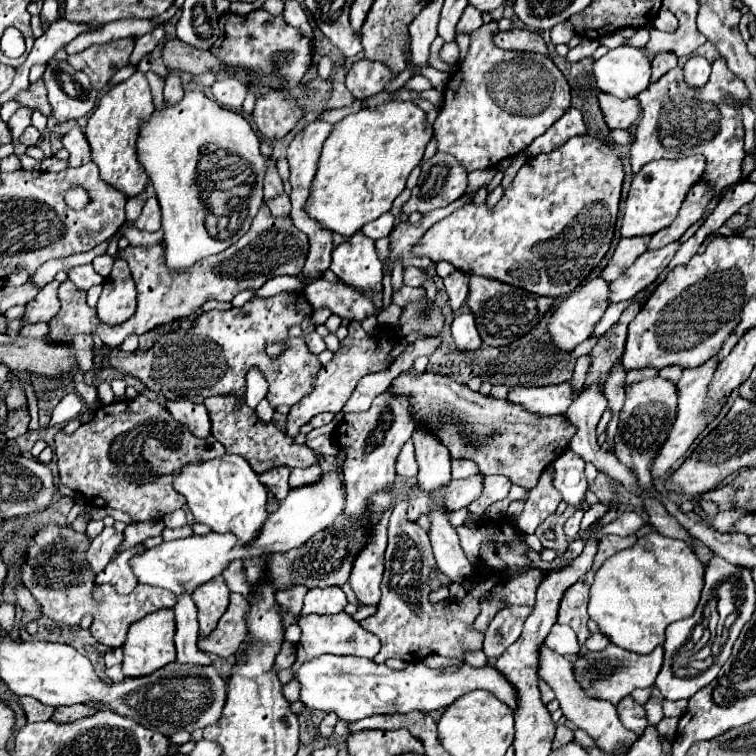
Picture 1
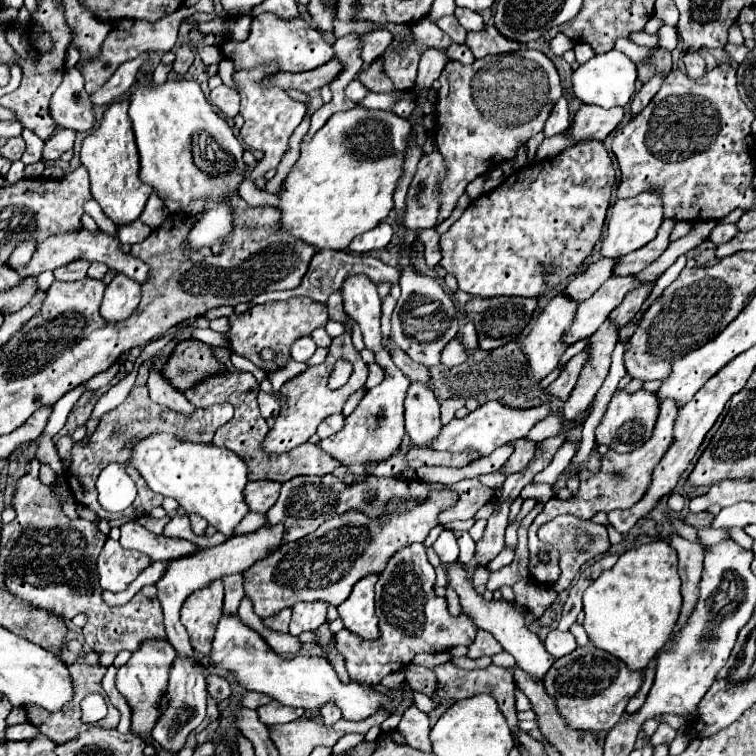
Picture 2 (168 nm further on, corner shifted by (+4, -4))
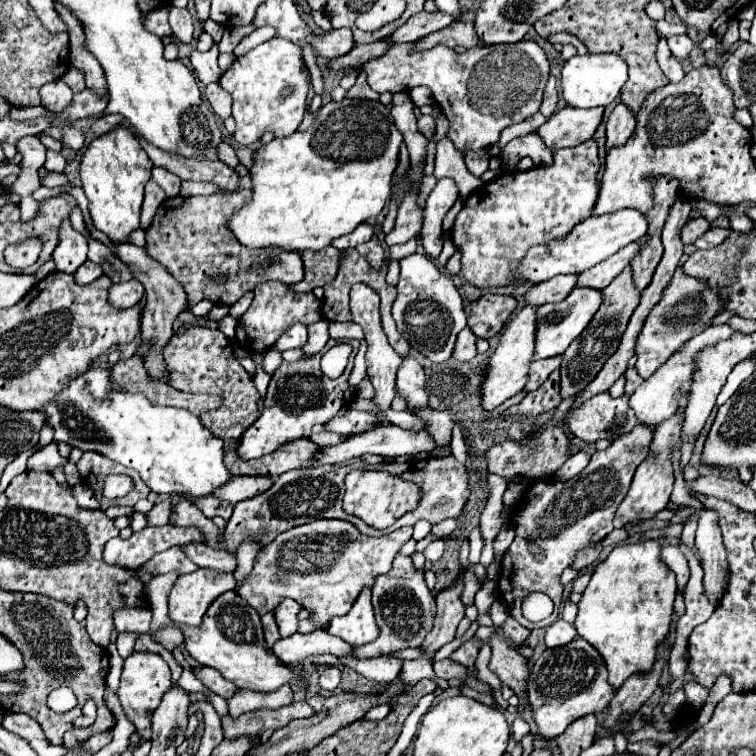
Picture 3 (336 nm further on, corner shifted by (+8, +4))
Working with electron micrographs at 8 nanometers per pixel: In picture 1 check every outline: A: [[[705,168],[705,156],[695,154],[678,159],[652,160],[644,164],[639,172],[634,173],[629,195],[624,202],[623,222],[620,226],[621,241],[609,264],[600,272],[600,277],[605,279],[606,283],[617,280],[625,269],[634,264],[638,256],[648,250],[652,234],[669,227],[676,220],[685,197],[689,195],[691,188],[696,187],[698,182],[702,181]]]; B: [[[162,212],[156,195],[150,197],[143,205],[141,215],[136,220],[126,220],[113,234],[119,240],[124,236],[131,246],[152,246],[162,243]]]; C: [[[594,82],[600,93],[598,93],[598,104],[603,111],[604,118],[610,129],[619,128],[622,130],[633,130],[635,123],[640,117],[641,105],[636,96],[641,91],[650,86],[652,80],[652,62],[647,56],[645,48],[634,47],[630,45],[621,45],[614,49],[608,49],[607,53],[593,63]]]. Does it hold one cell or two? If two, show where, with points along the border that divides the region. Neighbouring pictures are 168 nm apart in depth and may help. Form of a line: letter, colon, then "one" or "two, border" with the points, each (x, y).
A: two, border (651, 235), (643, 234), (622, 237)
B: two, border (161, 229), (149, 232), (130, 227), (124, 235)
C: two, border (600, 91), (621, 98), (635, 97)

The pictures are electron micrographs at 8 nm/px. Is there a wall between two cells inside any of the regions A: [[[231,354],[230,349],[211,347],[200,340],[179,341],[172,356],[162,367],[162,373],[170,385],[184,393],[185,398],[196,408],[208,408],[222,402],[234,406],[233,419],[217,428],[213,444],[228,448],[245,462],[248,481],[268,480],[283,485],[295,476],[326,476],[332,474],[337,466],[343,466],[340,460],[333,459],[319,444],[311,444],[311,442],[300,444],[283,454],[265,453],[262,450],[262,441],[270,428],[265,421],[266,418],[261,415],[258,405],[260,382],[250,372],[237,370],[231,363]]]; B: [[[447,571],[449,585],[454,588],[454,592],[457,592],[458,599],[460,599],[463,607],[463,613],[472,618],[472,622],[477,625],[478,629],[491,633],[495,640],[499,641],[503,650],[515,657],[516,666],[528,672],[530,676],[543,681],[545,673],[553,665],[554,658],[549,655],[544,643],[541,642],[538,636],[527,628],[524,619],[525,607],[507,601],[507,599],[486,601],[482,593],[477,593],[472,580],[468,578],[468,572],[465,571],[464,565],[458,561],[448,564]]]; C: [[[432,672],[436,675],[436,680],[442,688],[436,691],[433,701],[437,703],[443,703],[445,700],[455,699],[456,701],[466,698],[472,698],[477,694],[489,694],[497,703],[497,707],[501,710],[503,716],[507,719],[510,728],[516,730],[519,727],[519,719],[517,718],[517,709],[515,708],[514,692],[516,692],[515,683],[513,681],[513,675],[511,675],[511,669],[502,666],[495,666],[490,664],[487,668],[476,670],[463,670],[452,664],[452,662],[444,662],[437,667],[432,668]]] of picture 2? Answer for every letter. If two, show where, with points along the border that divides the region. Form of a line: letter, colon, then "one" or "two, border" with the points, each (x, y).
A: two, border (212, 347), (212, 353), (220, 361), (223, 369), (217, 374), (207, 375), (183, 392)
B: one
C: one

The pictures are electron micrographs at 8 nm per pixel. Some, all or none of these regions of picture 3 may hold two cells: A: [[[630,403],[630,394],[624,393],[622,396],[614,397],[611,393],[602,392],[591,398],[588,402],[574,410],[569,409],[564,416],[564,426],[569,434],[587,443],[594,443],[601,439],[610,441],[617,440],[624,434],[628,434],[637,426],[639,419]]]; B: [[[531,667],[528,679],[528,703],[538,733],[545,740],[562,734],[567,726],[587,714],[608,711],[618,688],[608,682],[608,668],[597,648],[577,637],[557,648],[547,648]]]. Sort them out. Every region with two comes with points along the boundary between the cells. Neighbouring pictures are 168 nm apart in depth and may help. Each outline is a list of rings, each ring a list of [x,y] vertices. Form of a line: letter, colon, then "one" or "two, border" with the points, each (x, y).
A: one
B: one

